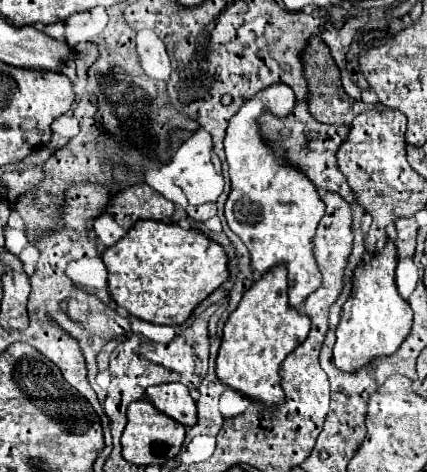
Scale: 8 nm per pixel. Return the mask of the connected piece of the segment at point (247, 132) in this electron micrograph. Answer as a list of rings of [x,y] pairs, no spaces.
[[[270,85],[256,97],[246,101],[242,109],[230,119],[224,139],[224,151],[230,167],[232,191],[228,195],[224,215],[230,229],[242,239],[250,251],[250,269],[256,275],[268,273],[276,265],[288,269],[288,299],[290,307],[298,307],[314,289],[318,289],[322,277],[312,257],[312,239],[318,221],[324,215],[324,203],[316,187],[304,173],[290,167],[290,163],[272,155],[268,145],[262,145],[256,119],[264,109],[278,117],[284,117],[294,107],[294,91],[284,85]]]

